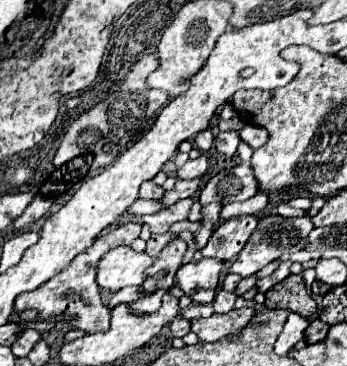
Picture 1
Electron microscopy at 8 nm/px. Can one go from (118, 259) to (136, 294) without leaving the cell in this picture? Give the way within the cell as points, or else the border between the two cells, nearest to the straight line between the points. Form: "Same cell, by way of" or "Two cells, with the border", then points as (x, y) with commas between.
Two cells, with the border (111, 294), (117, 293), (118, 291), (127, 286), (141, 285)

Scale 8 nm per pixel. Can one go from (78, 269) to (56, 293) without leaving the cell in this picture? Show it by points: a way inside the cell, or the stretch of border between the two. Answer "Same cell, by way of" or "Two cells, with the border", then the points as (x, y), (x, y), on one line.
Same cell, by way of (68, 281)

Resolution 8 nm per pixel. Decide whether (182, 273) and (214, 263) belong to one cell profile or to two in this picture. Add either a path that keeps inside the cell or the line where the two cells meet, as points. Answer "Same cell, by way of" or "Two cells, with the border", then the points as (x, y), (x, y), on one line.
Same cell, by way of (198, 276)

